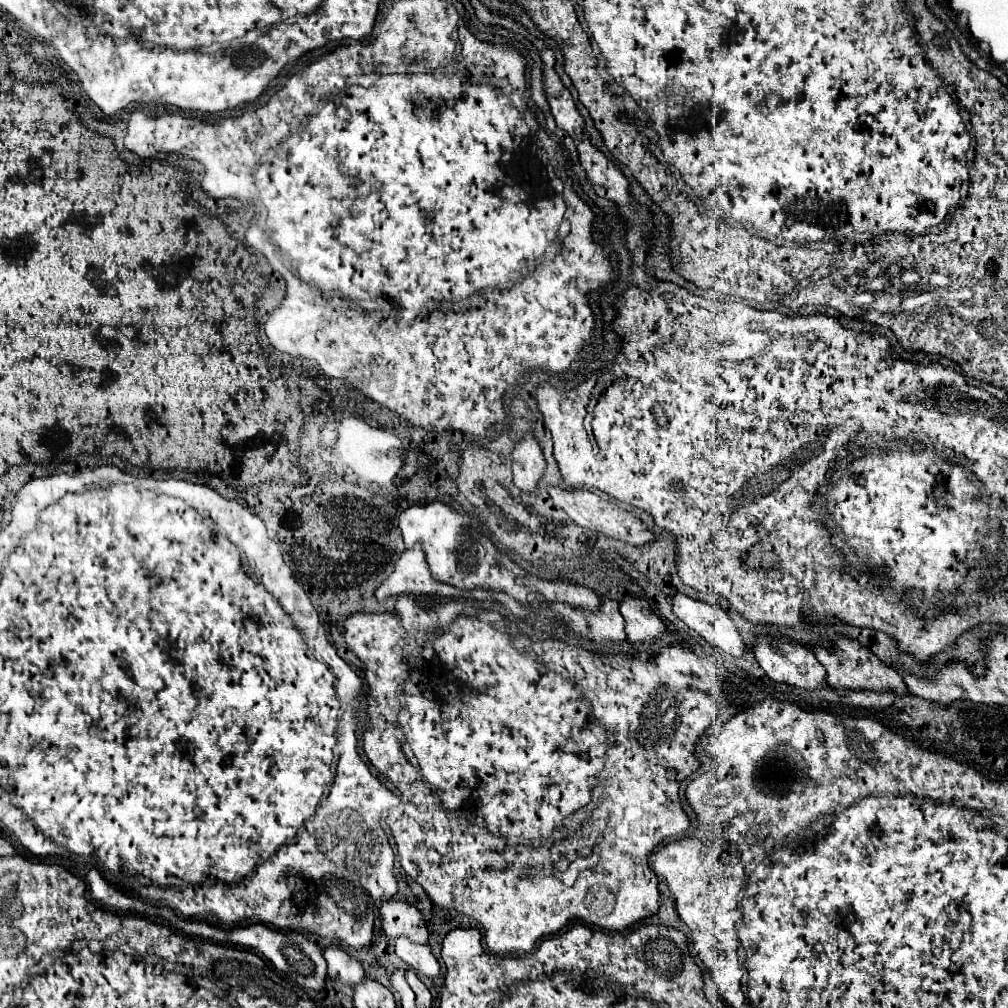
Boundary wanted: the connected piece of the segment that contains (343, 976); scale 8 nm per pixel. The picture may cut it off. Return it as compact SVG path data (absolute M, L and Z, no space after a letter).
M328 947L324 951L324 959L328 961L328 977L332 981L338 981L348 987L356 987L356 985L364 983L366 975L364 975L362 965L348 953L344 953L342 949Z

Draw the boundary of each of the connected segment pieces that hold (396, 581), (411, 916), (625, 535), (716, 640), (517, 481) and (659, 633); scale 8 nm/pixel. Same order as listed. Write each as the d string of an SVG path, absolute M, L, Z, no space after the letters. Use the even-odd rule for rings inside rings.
M416 545L412 551L404 551L396 561L392 575L376 589L376 599L380 603L384 603L388 597L396 599L400 595L450 599L450 589L450 585L432 579L424 559L424 551L420 549L420 545Z
M390 899L382 903L380 915L382 915L382 929L388 939L406 937L412 939L412 943L428 943L426 923L414 905Z
M550 489L550 497L552 501L562 507L570 519L580 525L580 527L586 527L586 529L592 529L592 531L598 531L606 537L614 537L614 539L620 539L620 541L626 541L626 543L632 543L632 545L644 545L644 543L650 543L654 541L654 535L642 525L642 521L638 517L634 517L632 513L624 511L622 507L618 507L616 503L608 501L608 499L602 499L590 491L562 491L562 489Z
M676 593L672 597L672 611L690 629L694 629L700 637L704 637L710 645L718 647L720 651L734 657L746 653L746 643L740 637L736 625L718 605L694 601L682 593Z
M528 435L516 443L512 453L512 471L514 471L514 485L526 495L536 497L538 483L542 481L546 471L546 461L534 437Z
M622 597L620 613L626 621L628 641L636 647L656 645L666 635L666 625L658 615L654 615L644 599Z

